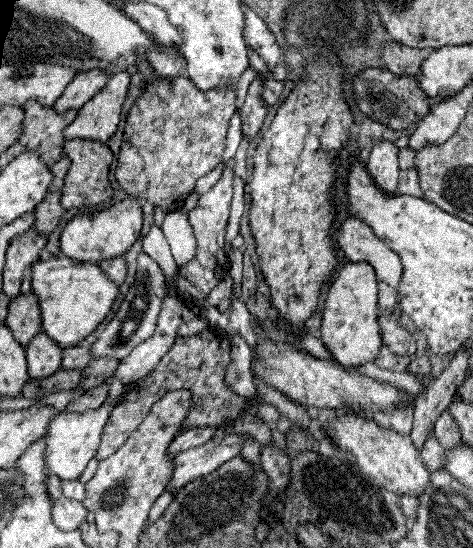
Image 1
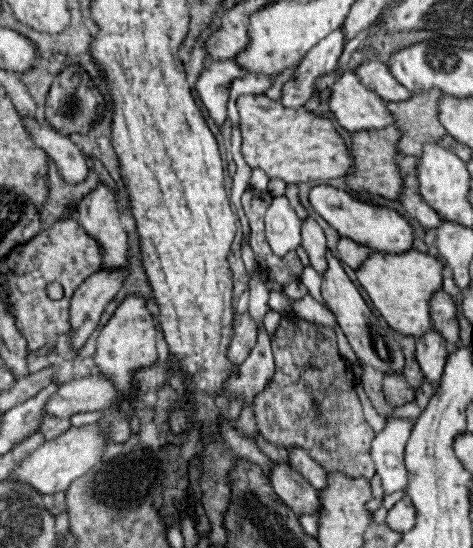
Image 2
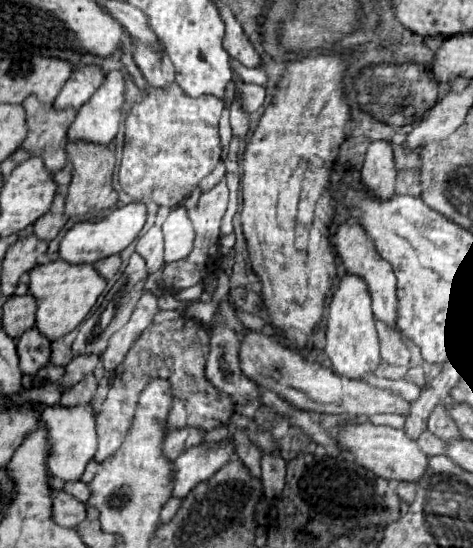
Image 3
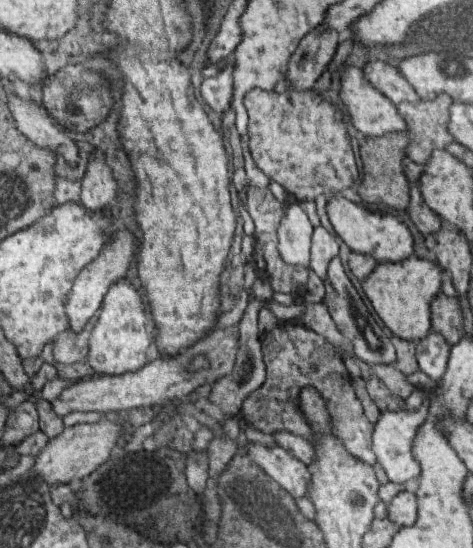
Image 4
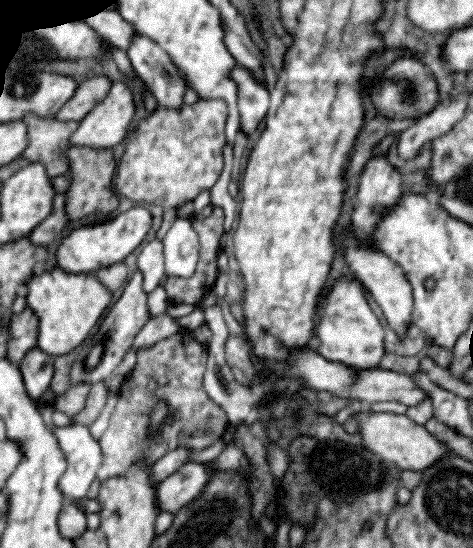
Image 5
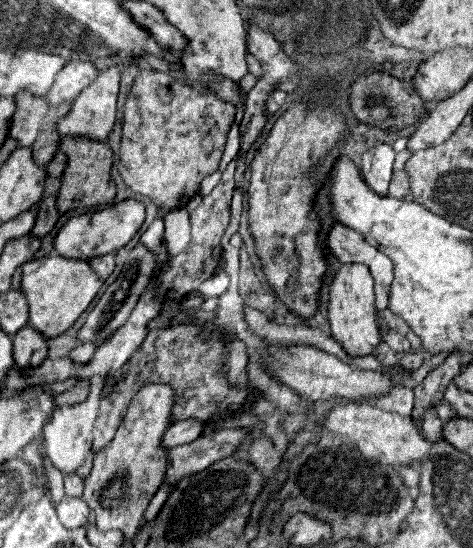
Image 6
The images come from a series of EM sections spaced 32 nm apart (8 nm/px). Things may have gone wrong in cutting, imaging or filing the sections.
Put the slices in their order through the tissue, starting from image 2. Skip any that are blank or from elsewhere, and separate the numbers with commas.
2, 5, 4, 3, 1, 6

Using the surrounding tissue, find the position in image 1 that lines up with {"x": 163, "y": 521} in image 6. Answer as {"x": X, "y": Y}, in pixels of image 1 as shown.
{"x": 169, "y": 521}

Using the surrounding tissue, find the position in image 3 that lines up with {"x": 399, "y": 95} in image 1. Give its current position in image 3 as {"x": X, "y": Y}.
{"x": 405, "y": 86}

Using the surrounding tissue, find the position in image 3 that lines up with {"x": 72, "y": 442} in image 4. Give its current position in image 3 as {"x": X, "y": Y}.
{"x": 395, "y": 445}

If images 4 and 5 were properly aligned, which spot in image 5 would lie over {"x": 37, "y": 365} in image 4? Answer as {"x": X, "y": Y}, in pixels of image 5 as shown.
{"x": 435, "y": 357}

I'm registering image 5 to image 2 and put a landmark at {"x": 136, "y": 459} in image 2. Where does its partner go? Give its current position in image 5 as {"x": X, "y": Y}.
{"x": 336, "y": 452}

